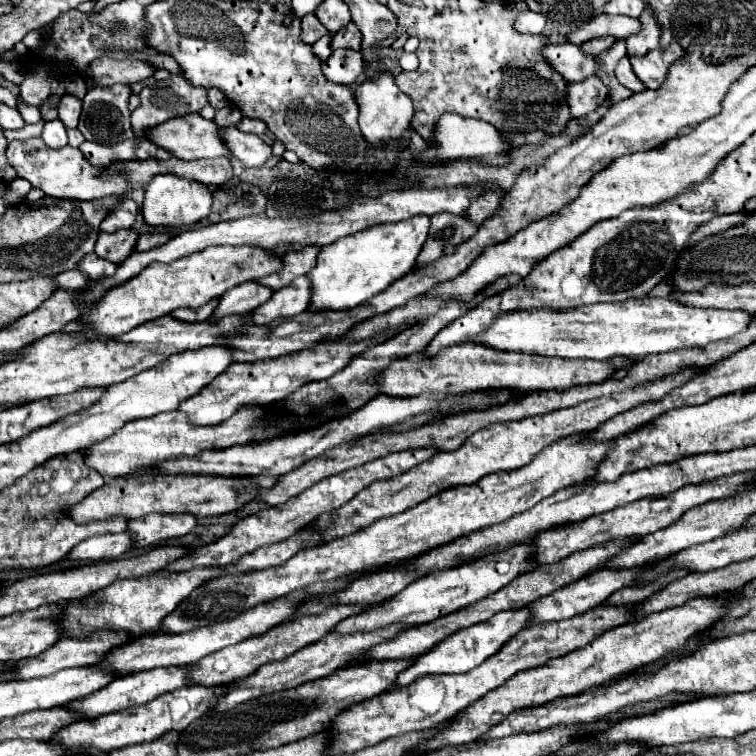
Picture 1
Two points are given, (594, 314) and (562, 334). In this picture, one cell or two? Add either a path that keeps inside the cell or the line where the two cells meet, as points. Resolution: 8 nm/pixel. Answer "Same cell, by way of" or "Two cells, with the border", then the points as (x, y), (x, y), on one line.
Same cell, by way of (585, 319), (567, 317)

